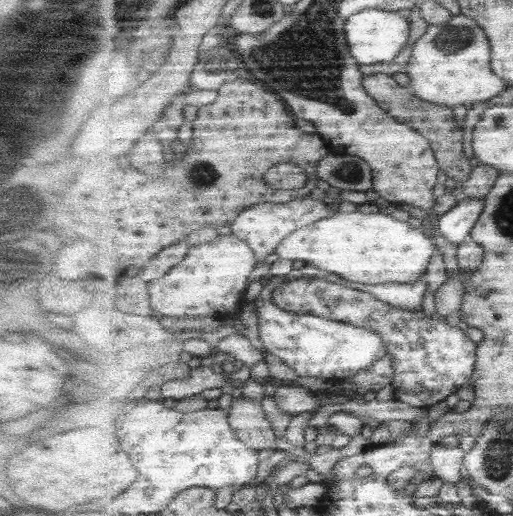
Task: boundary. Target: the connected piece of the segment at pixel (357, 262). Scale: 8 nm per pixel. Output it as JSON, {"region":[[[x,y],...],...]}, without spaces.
{"region":[[[356,210],[347,213],[337,211],[330,218],[318,220],[317,223],[301,228],[286,238],[278,248],[277,254],[284,260],[304,260],[307,264],[310,262],[310,265],[343,276],[346,280],[374,286],[394,282],[412,284],[425,279],[436,251],[436,243],[423,229],[412,228],[408,222],[397,220],[383,211],[362,213]]]}

